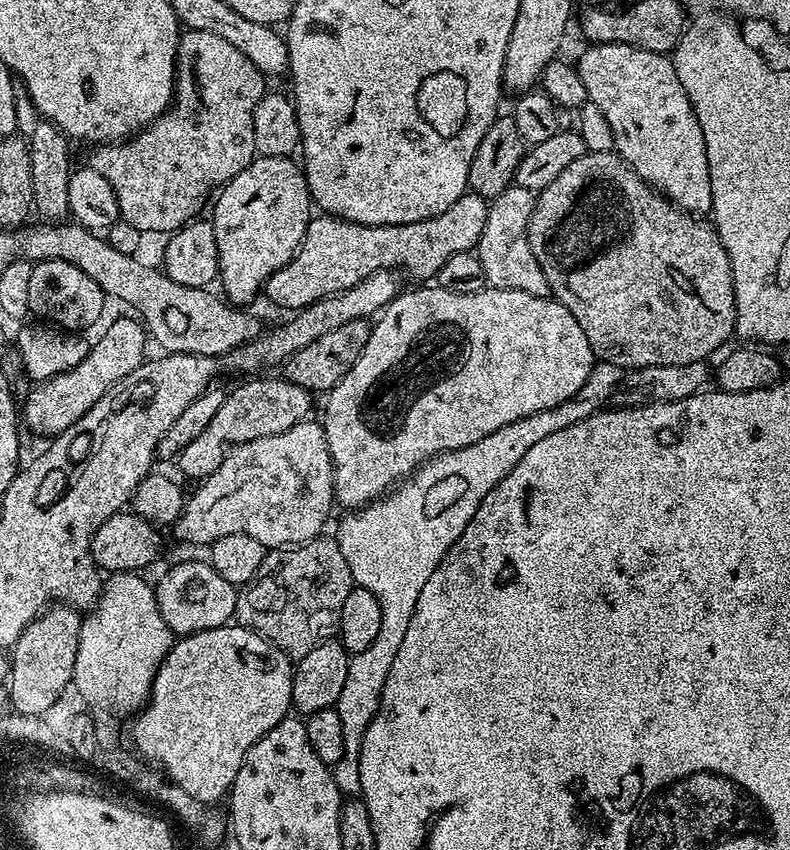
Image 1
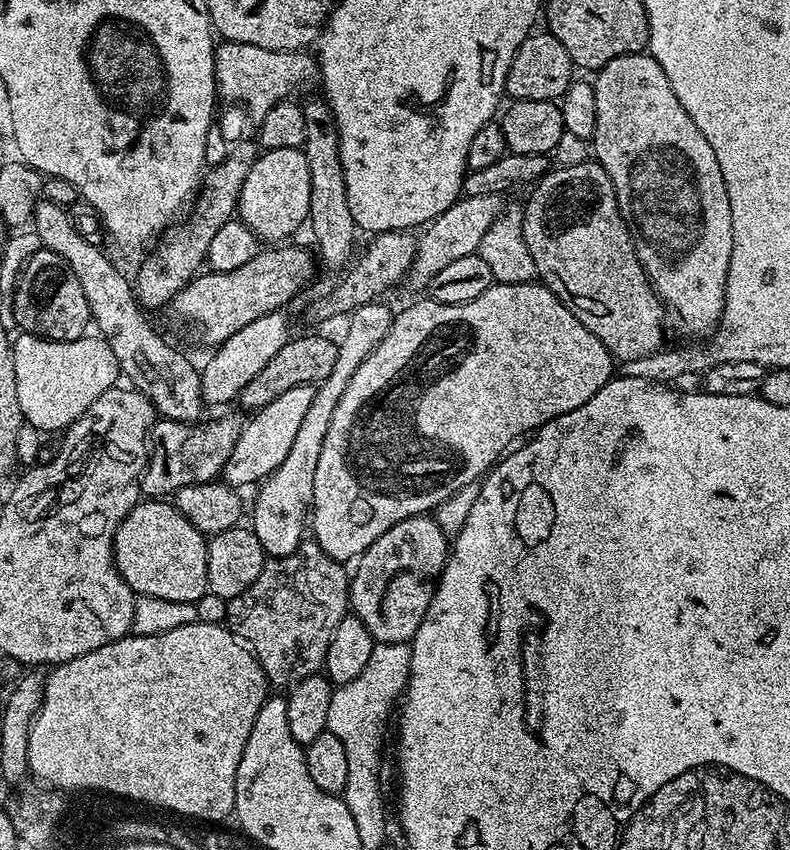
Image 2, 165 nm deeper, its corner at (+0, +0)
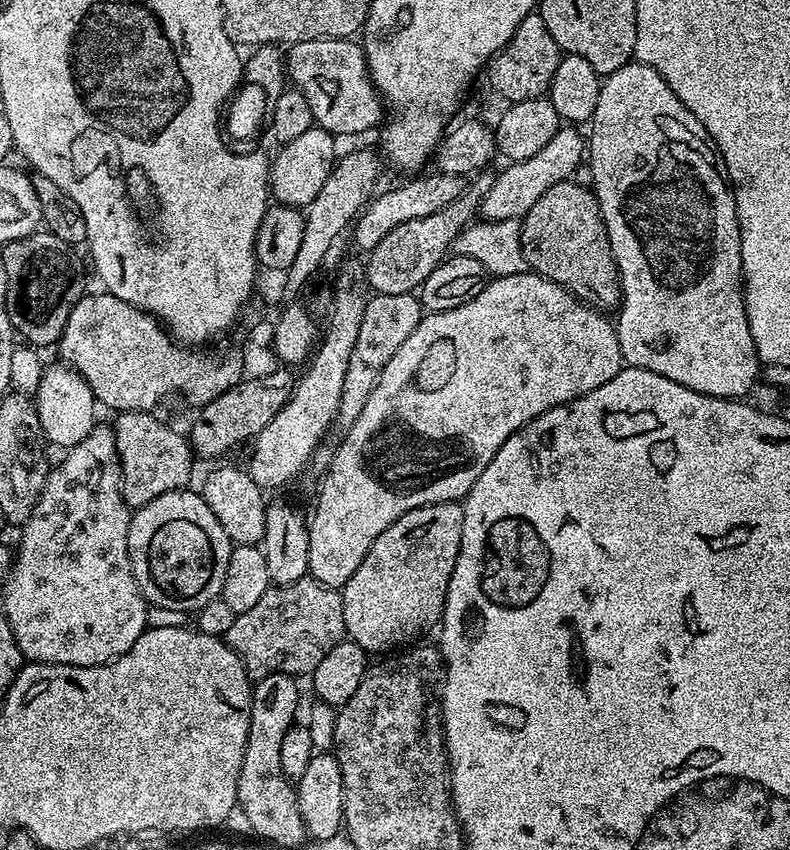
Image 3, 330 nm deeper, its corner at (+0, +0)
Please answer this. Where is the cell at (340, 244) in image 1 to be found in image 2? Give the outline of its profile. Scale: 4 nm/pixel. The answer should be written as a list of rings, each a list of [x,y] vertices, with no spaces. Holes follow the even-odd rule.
[[[272,246],[272,248],[267,252],[267,250],[261,250],[256,253],[254,258],[250,258],[250,262],[246,262],[243,266],[238,266],[238,270],[226,270],[225,272],[213,272],[211,270],[205,271],[203,274],[197,274],[193,277],[191,281],[173,299],[170,303],[170,309],[174,315],[180,320],[185,320],[194,331],[200,332],[200,340],[204,344],[212,344],[211,346],[218,346],[222,342],[226,342],[226,338],[230,338],[230,334],[238,334],[238,330],[242,330],[242,326],[250,326],[250,322],[254,322],[254,318],[262,318],[266,314],[271,312],[281,311],[285,306],[283,304],[288,304],[296,295],[300,292],[300,287],[307,282],[312,276],[312,260],[314,264],[314,256],[311,251],[307,252],[304,248],[284,248],[288,246]]]

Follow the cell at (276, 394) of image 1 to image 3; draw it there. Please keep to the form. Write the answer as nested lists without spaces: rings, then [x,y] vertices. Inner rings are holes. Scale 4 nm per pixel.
[[[122,412],[115,419],[116,449],[120,455],[120,483],[129,509],[141,508],[146,502],[158,498],[158,494],[166,494],[170,490],[185,487],[189,483],[194,453],[185,433],[183,436],[182,433],[167,428],[152,412]]]

